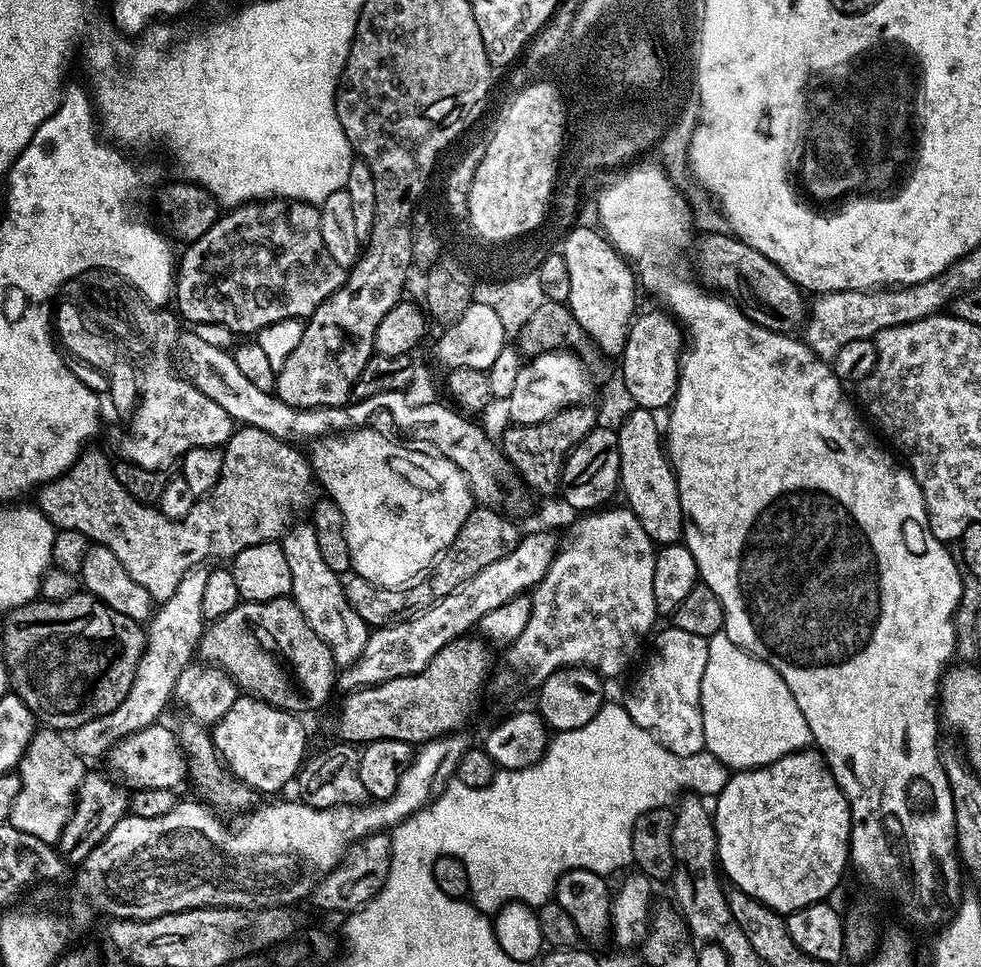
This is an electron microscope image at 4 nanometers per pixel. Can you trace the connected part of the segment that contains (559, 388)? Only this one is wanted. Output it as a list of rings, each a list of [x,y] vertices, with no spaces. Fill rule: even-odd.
[[[565,350],[534,356],[525,363],[514,382],[514,390],[510,390],[510,398],[506,401],[508,416],[516,426],[537,424],[564,408],[585,403],[592,388],[594,381],[588,375],[585,361],[577,353]]]

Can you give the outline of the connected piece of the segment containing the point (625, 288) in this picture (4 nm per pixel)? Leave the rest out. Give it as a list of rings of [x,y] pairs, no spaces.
[[[573,227],[562,240],[562,253],[570,274],[570,296],[567,306],[574,318],[578,318],[578,326],[586,330],[592,343],[597,344],[605,356],[616,358],[624,351],[628,327],[638,312],[636,273],[631,263],[608,241],[603,231],[595,227],[575,228]]]

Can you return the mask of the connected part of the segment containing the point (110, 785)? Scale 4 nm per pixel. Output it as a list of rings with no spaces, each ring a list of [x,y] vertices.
[[[85,771],[80,788],[76,791],[76,804],[58,841],[61,857],[72,866],[80,865],[88,857],[90,850],[94,850],[94,846],[98,846],[102,838],[106,838],[106,834],[110,834],[110,830],[114,830],[120,819],[130,812],[129,789],[111,775],[101,772]]]

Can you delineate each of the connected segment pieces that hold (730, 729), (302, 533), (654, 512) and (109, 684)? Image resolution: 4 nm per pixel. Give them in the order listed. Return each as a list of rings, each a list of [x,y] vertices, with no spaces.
[[[723,630],[707,637],[709,658],[701,682],[701,714],[705,749],[728,770],[762,768],[812,744],[810,726],[794,702],[794,694],[766,662],[742,650]]]
[[[293,523],[282,537],[282,547],[286,554],[286,563],[290,566],[291,597],[306,622],[326,642],[335,663],[340,666],[351,666],[362,654],[368,641],[369,626],[354,614],[344,594],[344,580],[322,559],[318,551],[318,534],[314,534],[311,523]]]
[[[635,407],[630,414],[626,417],[624,422],[619,426],[617,433],[618,438],[618,450],[619,450],[619,476],[620,483],[619,487],[623,496],[626,498],[624,500],[625,505],[631,510],[635,517],[638,518],[639,522],[642,524],[643,530],[646,532],[647,536],[650,537],[652,542],[658,546],[663,546],[666,544],[676,544],[679,543],[683,539],[684,532],[684,515],[681,514],[681,506],[680,506],[680,495],[677,493],[677,480],[675,478],[675,472],[672,469],[672,465],[668,462],[667,453],[664,447],[664,442],[662,439],[662,432],[658,430],[658,424],[654,418],[655,413],[651,409],[646,408],[637,408]]]
[[[83,590],[65,600],[40,598],[33,603],[24,604],[21,608],[11,609],[5,616],[8,617],[4,620],[4,652],[2,652],[2,658],[8,667],[8,683],[11,691],[20,696],[22,702],[26,702],[26,706],[32,710],[32,715],[36,717],[41,725],[52,730],[71,730],[90,722],[94,718],[98,718],[102,714],[110,714],[110,710],[114,710],[114,706],[118,706],[118,702],[122,702],[122,698],[126,698],[126,694],[134,682],[138,662],[144,653],[146,632],[141,621],[126,618],[126,614],[118,614],[114,610],[110,610],[98,597],[92,596],[89,592]]]

